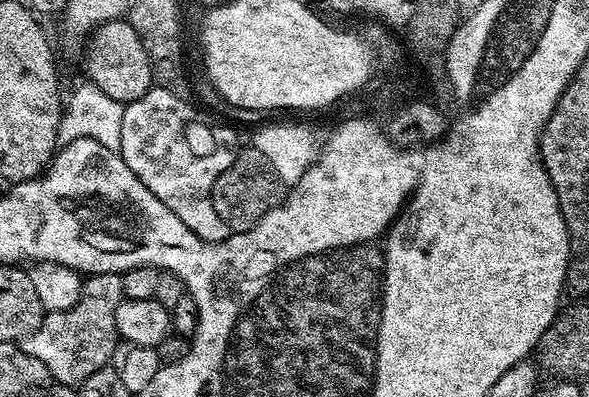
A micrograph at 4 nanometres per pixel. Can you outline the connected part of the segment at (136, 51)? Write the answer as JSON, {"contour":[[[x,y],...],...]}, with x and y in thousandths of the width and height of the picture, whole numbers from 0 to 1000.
{"contour":[[[217,48],[190,50],[168,63],[143,113],[143,141],[143,199],[168,217],[175,237],[195,247],[204,262],[229,257],[229,247],[243,247],[243,237],[250,237],[250,227],[261,219],[260,169],[253,139],[236,86],[229,86],[229,76],[219,63]]]}

